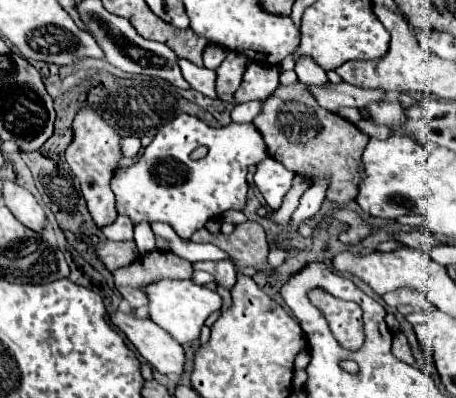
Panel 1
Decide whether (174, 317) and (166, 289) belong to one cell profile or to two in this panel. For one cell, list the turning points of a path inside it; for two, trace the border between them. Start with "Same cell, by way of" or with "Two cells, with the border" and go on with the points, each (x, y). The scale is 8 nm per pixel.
Same cell, by way of (168, 304)

